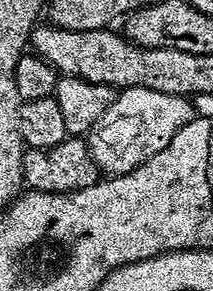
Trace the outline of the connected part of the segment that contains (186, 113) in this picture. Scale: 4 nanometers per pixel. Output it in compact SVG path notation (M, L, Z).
M147 87L122 89L111 107L107 107L107 111L103 111L103 115L99 115L97 122L89 128L89 153L102 174L130 173L148 157L163 151L163 147L167 147L167 143L171 143L171 139L175 139L179 130L194 116L193 102L188 97L167 95Z

